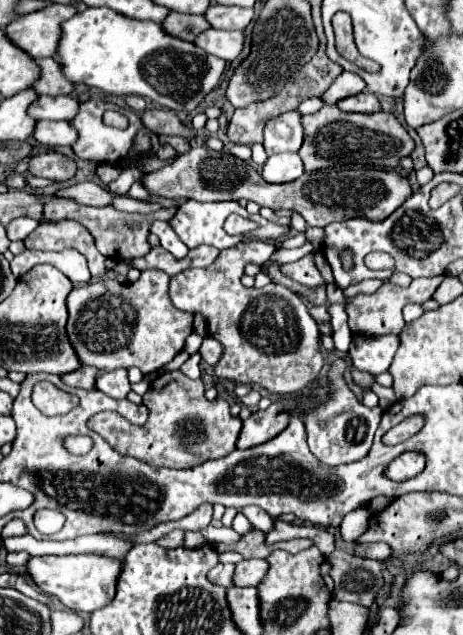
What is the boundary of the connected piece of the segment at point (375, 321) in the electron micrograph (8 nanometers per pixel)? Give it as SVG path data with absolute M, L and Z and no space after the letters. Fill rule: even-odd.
M434 276L434 278L416 278L412 280L412 284L408 288L400 288L394 286L392 282L384 282L374 294L358 294L354 298L348 298L348 324L352 332L362 332L362 334L370 334L370 336L380 336L380 334L400 334L406 326L404 318L402 318L402 308L410 302L422 304L426 300L430 300L436 292L436 288L440 286L440 282L446 276Z

